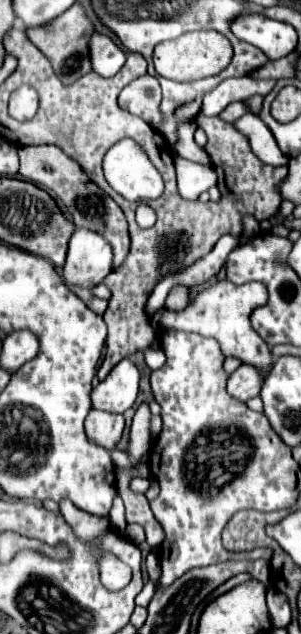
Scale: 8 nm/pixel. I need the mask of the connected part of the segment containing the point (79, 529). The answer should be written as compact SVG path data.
M64 499L60 503L60 511L62 511L62 517L66 519L66 523L70 527L74 527L74 535L78 535L80 539L86 539L88 543L98 539L98 535L104 535L106 531L110 531L108 519L94 517L94 515L88 515L84 511L78 511L68 499Z

